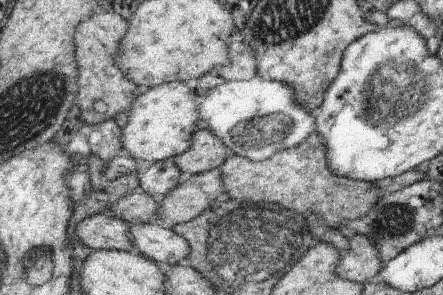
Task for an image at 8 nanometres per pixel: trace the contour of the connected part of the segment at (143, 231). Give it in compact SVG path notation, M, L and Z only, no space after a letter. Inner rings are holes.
M137 223L129 225L129 234L133 240L135 251L147 256L149 260L153 260L160 265L181 265L188 262L191 248L189 242L179 236L173 229L165 229L159 224L153 223Z

